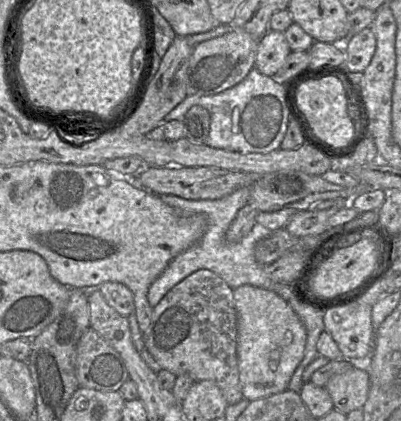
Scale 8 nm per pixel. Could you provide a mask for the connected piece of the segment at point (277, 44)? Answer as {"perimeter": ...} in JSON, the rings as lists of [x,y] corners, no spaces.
{"perimeter":[[[269,30],[258,41],[255,67],[263,75],[277,78],[290,53],[284,32]]]}

